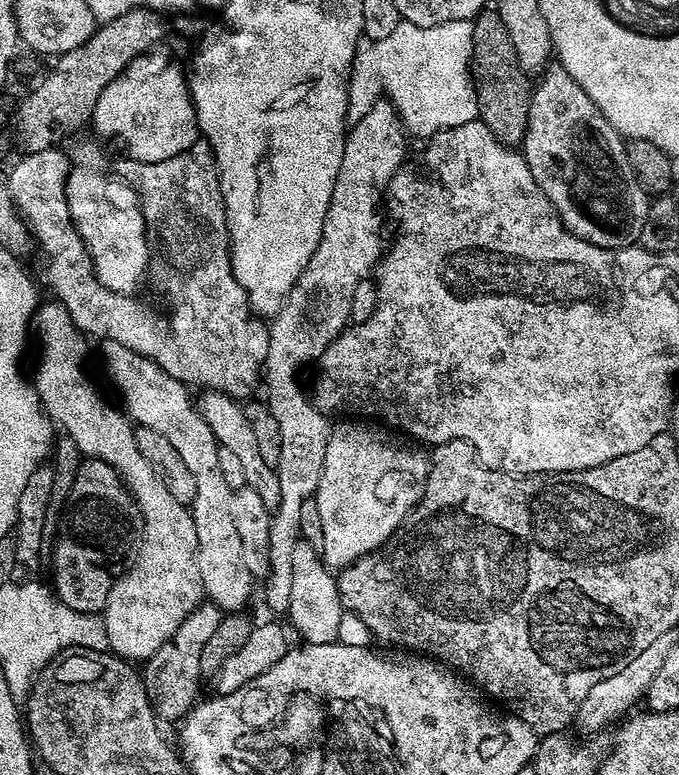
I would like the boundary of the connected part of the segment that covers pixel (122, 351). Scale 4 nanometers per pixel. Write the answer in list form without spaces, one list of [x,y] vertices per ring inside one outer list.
[[[104,340],[104,364],[114,387],[124,399],[127,415],[137,425],[154,430],[186,462],[186,470],[194,478],[194,498],[190,511],[194,518],[194,530],[198,530],[198,570],[202,574],[204,595],[211,603],[220,607],[221,613],[240,614],[245,611],[252,596],[254,577],[246,566],[242,554],[242,542],[234,526],[230,502],[234,491],[226,486],[220,461],[221,447],[216,443],[210,426],[201,418],[194,407],[194,400],[188,397],[189,389],[166,370],[159,368],[150,358],[122,346],[122,342]]]

